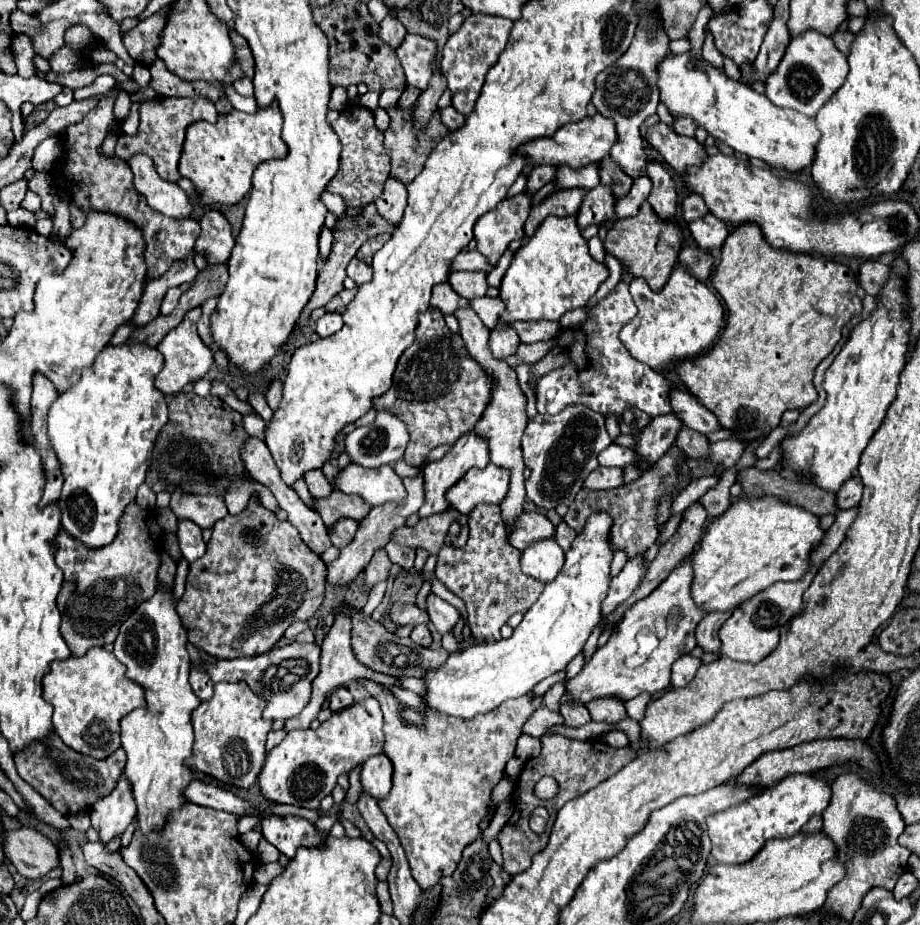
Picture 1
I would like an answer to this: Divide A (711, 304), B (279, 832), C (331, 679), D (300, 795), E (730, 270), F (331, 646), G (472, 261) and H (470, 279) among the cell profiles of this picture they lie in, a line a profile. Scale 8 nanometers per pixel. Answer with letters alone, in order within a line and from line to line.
A
B
C F
D
E
G
H

